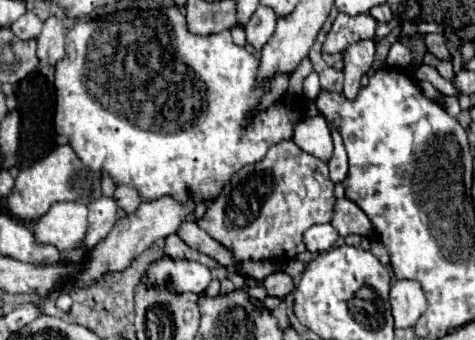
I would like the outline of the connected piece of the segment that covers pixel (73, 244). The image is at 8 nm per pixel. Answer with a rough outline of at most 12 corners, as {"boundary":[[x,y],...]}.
{"boundary":[[56,203],[34,237],[62,253],[84,245],[88,207]]}

